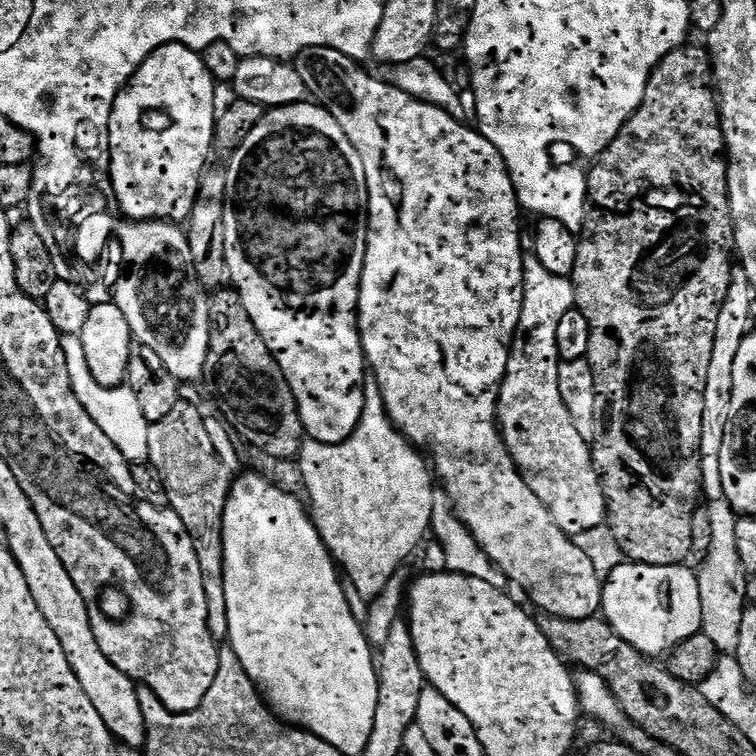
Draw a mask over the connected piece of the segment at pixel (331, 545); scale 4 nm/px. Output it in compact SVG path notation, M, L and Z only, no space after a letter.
M371 378L364 381L364 408L361 410L361 418L357 422L357 426L353 429L350 436L346 437L340 444L319 444L317 440L305 439L300 446L298 461L300 466L298 480L299 483L304 483L304 488L308 491L306 504L310 509L312 521L322 538L322 542L328 547L328 552L332 555L332 559L336 561L339 571L343 573L347 580L354 582L354 587L362 598L371 602L375 596L382 594L382 590L386 590L388 584L393 583L397 579L396 571L399 570L400 563L416 547L417 551L425 543L426 537L429 535L432 526L432 498L434 495L434 489L432 489L432 484L434 488L434 472L430 467L429 461L392 425L391 420L388 418L388 411L382 402L378 382Z

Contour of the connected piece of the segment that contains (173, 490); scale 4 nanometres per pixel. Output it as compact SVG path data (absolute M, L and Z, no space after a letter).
M177 402L170 414L160 422L148 425L148 458L153 464L166 486L168 507L173 508L182 518L182 526L190 534L194 542L194 554L198 554L198 566L202 569L202 587L206 590L206 622L210 626L210 634L217 642L227 641L228 619L226 618L226 586L224 585L224 539L222 538L222 522L224 521L224 502L232 489L234 473L223 465L221 458L214 450L206 430L205 413L200 413L192 404Z

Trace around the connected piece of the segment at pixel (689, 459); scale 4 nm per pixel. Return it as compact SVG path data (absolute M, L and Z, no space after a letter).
M693 42L673 49L658 62L646 82L642 102L622 130L606 146L606 150L595 157L592 169L586 172L586 203L584 206L584 227L578 233L577 257L570 279L576 287L575 307L590 322L590 346L587 361L594 374L596 395L596 428L592 431L590 447L592 465L604 491L606 528L612 531L616 544L634 564L670 566L684 564L692 552L692 511L696 500L701 499L700 486L700 434L702 430L702 402L706 370L710 370L710 354L714 350L716 323L726 290L732 285L734 252L732 239L732 215L728 201L728 163L724 150L724 131L720 125L720 106L714 91L712 79L712 57L707 47L700 48Z

